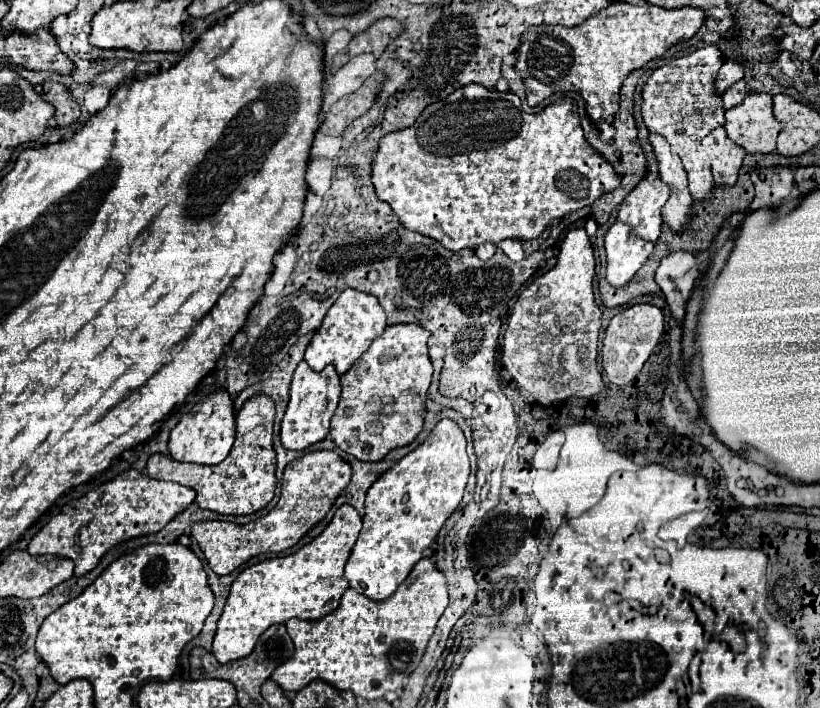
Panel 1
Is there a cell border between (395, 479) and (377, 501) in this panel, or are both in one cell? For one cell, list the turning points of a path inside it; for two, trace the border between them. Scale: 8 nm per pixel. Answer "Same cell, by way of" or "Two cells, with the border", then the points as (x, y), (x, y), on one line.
Same cell, by way of (393, 493)

